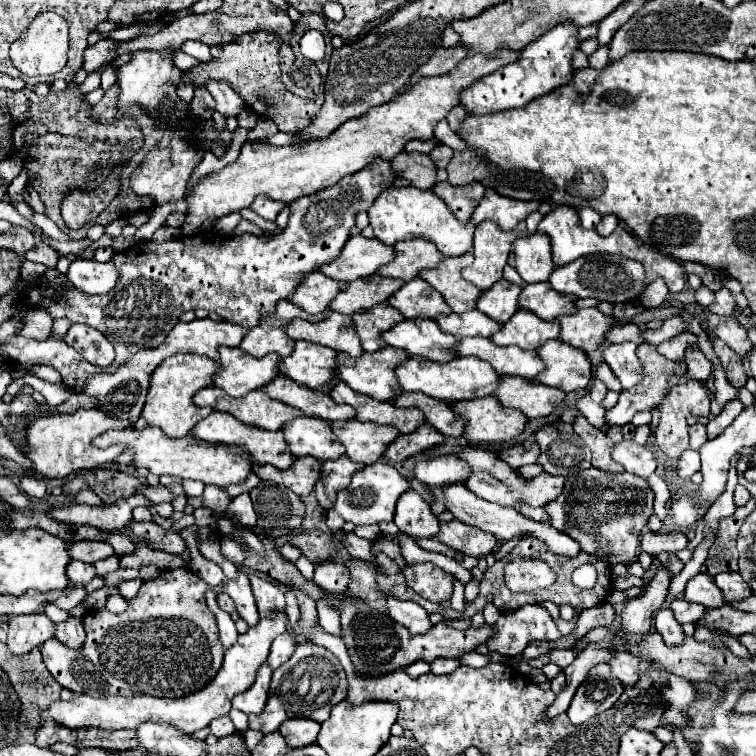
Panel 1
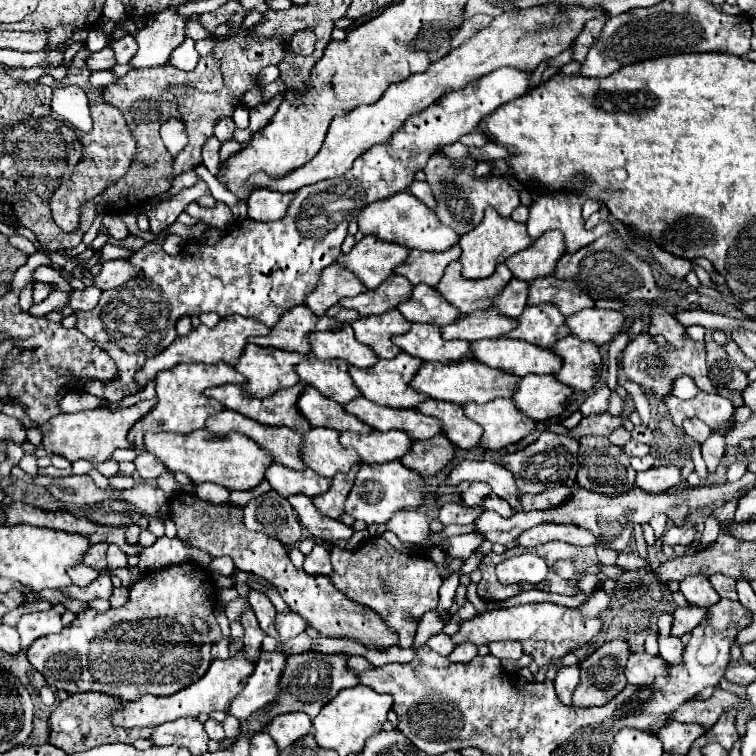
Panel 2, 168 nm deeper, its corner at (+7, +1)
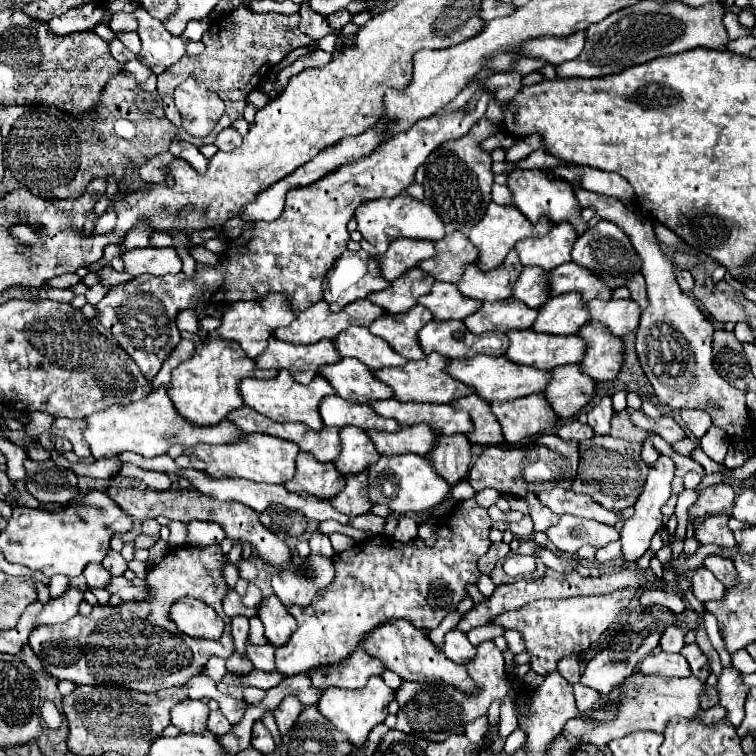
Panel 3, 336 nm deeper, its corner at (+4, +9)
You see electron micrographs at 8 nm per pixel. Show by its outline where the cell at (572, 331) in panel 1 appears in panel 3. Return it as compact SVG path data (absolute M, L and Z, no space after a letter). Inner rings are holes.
M591 299L587 301L589 317L591 321L603 323L615 337L627 335L637 329L639 325L639 307L635 307L635 301L619 299L619 301L599 301Z

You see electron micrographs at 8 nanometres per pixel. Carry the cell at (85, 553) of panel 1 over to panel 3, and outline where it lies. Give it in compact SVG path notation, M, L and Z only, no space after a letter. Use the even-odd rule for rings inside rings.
M109 549L105 559L101 561L101 565L111 573L111 575L123 575L123 571L127 569L127 561L123 559L123 555L119 551Z

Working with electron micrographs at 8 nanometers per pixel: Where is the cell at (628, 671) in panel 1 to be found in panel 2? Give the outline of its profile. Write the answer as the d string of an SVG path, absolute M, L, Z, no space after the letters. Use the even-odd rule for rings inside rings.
M646 651L634 653L626 665L626 679L634 685L650 685L656 677L668 677L668 665L660 655L648 655Z

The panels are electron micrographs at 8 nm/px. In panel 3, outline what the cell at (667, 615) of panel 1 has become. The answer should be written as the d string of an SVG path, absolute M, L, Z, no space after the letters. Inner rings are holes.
M697 643L683 645L681 655L687 659L687 663L689 663L689 667L691 667L691 673L693 673L697 679L707 679L707 675L709 675L709 671L707 671L707 657L705 657L703 651L697 647Z

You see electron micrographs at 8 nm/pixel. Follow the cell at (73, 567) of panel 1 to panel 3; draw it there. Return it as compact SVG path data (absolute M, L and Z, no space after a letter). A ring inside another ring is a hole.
M89 563L83 571L85 579L87 579L87 585L89 587L105 587L111 579L111 575L105 571L105 567L101 563Z

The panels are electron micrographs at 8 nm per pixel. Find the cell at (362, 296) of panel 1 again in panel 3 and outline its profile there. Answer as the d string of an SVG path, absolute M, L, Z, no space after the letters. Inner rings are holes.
M413 267L399 279L395 279L389 287L375 291L367 299L385 309L385 313L403 313L411 309L421 295L427 295L427 291L431 291L433 281L435 279L431 279L431 275L421 271L419 267Z

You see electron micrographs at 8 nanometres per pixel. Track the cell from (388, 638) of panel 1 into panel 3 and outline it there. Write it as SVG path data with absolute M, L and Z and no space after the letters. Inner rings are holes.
M615 591L611 595L591 595L591 597L571 597L571 599L541 599L529 603L515 611L505 611L497 615L491 623L503 629L519 631L525 641L526 651L531 656L530 667L541 675L549 675L557 669L557 661L571 653L583 653L595 643L601 633L613 623L621 609L629 605L635 591Z

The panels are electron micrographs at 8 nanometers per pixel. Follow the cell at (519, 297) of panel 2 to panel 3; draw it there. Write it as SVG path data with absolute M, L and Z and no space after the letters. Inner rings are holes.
M525 267L521 271L515 287L513 287L513 299L523 301L531 309L537 309L541 303L545 303L549 299L549 295L547 295L547 271L539 271L539 267Z

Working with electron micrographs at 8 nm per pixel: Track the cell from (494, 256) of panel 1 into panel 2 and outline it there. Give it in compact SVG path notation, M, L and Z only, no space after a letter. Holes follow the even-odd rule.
M488 207L488 211L484 213L484 219L478 227L474 227L470 233L460 237L460 247L462 247L462 275L466 279L484 279L490 277L496 271L496 265L504 263L510 255L526 249L532 245L532 239L526 233L526 225L524 223L516 223L512 219L504 219L502 215L498 215L496 209Z

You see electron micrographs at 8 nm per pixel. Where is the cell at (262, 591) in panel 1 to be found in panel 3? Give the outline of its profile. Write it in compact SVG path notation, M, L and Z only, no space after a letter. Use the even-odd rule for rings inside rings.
M275 595L263 599L257 615L263 621L265 637L275 647L279 647L281 643L287 643L287 639L293 635L293 631L297 627L293 615L289 615L289 611L279 603L279 599Z

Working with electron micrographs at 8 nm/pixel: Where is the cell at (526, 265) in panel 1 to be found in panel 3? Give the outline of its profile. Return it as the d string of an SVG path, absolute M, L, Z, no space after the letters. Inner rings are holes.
M559 223L559 227L551 227L545 237L539 239L523 239L515 245L519 261L523 267L541 267L551 271L567 261L571 261L571 247L577 235L569 223Z

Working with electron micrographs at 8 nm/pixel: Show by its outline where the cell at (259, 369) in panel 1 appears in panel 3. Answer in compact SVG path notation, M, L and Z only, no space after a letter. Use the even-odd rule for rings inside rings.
M271 337L267 349L255 357L255 367L277 371L287 369L291 371L293 381L307 385L323 363L337 363L339 359L341 357L329 339L313 345L291 345Z

